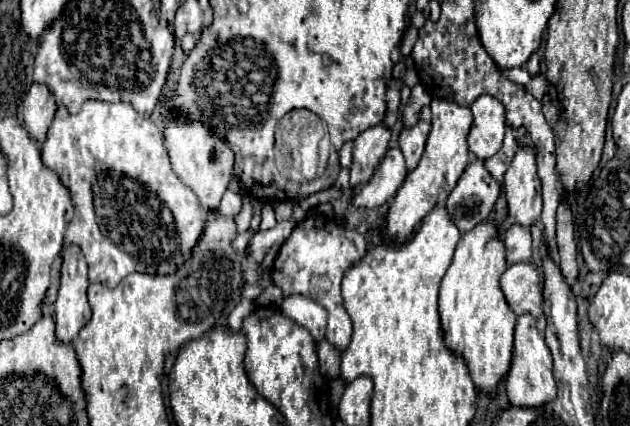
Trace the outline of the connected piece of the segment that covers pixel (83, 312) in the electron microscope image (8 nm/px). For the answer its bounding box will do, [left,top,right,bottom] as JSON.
[54,246,92,342]

